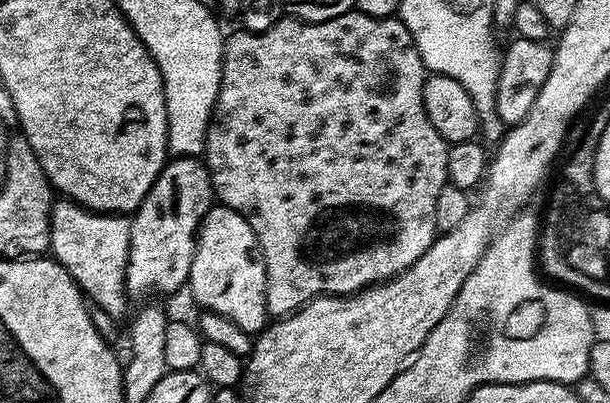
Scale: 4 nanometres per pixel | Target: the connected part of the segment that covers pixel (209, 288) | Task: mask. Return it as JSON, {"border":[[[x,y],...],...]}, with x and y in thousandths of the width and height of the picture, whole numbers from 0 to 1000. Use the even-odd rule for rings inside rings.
{"border":[[[362,506],[344,514],[331,538],[321,583],[325,603],[308,692],[308,720],[339,772],[380,794],[395,819],[416,834],[436,816],[436,658],[413,576],[413,556],[393,526]]]}

